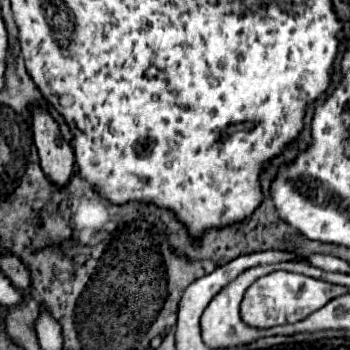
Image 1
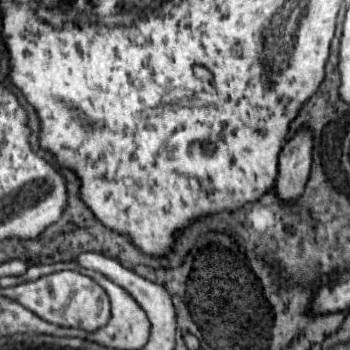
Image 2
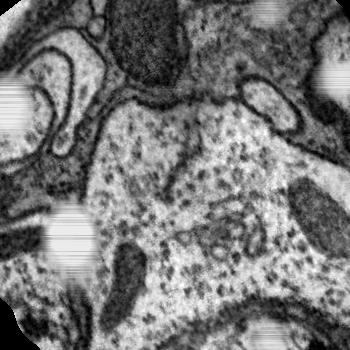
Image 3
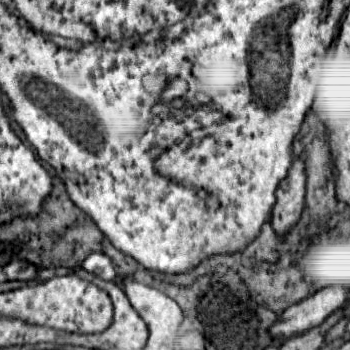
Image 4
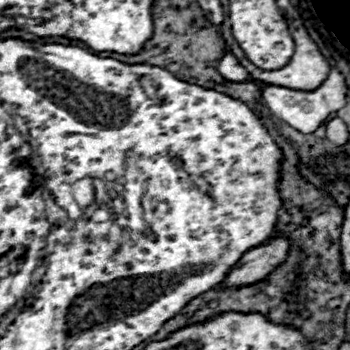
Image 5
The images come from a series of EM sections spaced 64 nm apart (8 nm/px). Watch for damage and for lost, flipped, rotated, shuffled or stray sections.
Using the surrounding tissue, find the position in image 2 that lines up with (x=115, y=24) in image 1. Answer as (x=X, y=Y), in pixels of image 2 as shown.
(x=234, y=24)

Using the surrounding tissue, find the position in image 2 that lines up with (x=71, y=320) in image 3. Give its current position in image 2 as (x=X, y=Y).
(x=7, y=112)

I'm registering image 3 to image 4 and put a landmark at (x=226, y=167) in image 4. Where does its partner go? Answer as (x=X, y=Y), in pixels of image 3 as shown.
(x=223, y=153)

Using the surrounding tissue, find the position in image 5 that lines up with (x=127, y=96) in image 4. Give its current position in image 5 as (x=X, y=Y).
(x=84, y=160)

